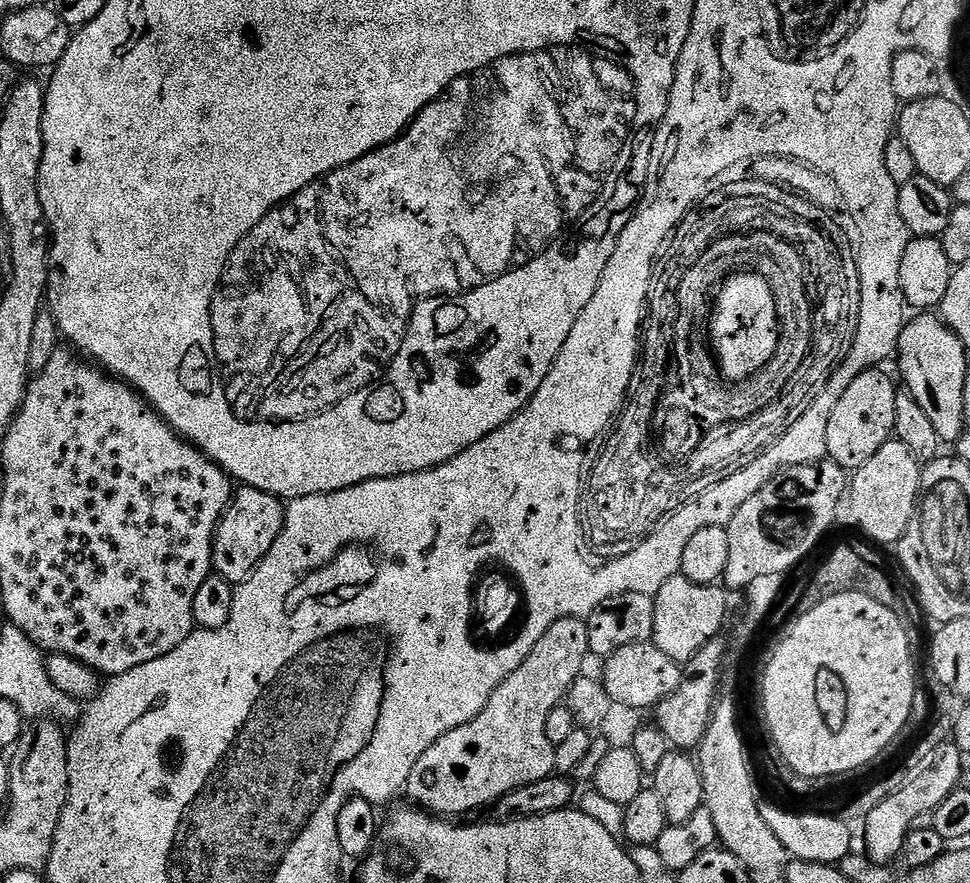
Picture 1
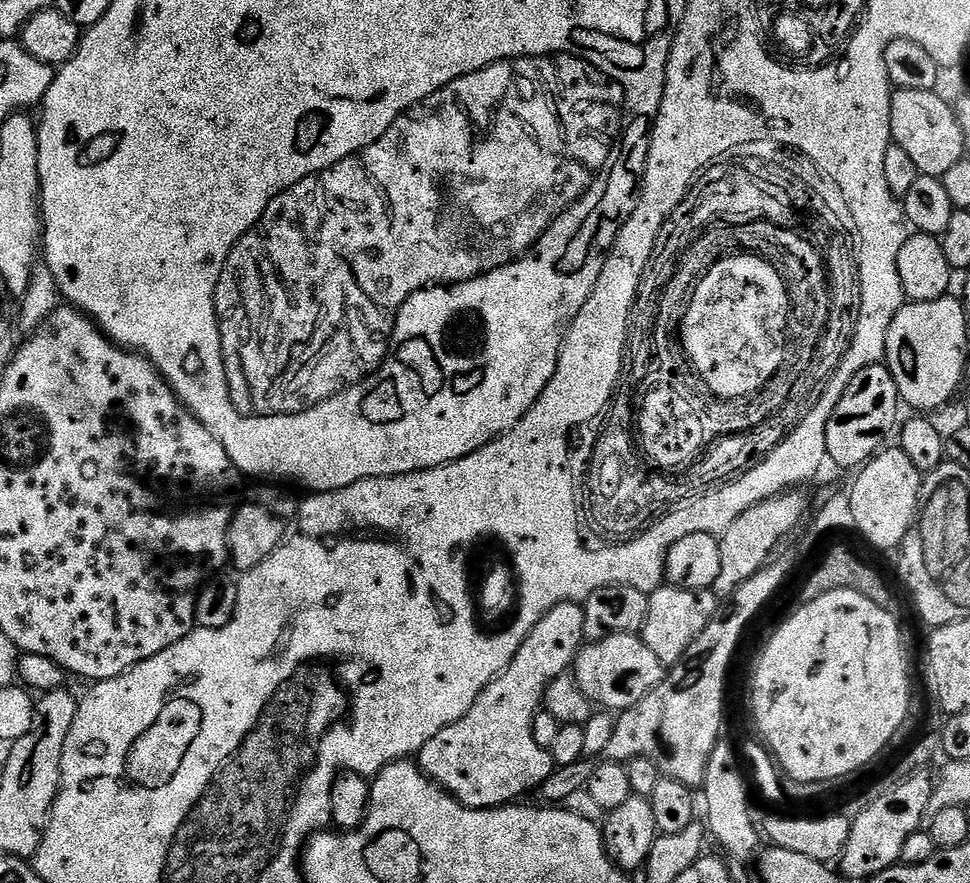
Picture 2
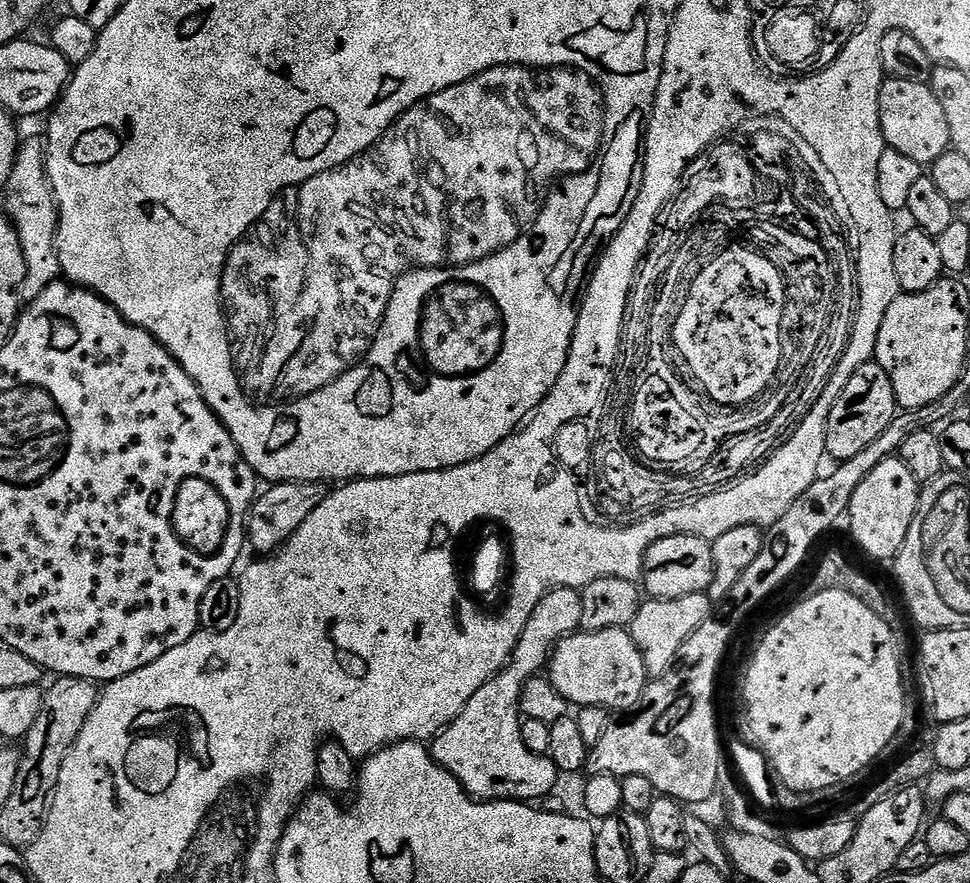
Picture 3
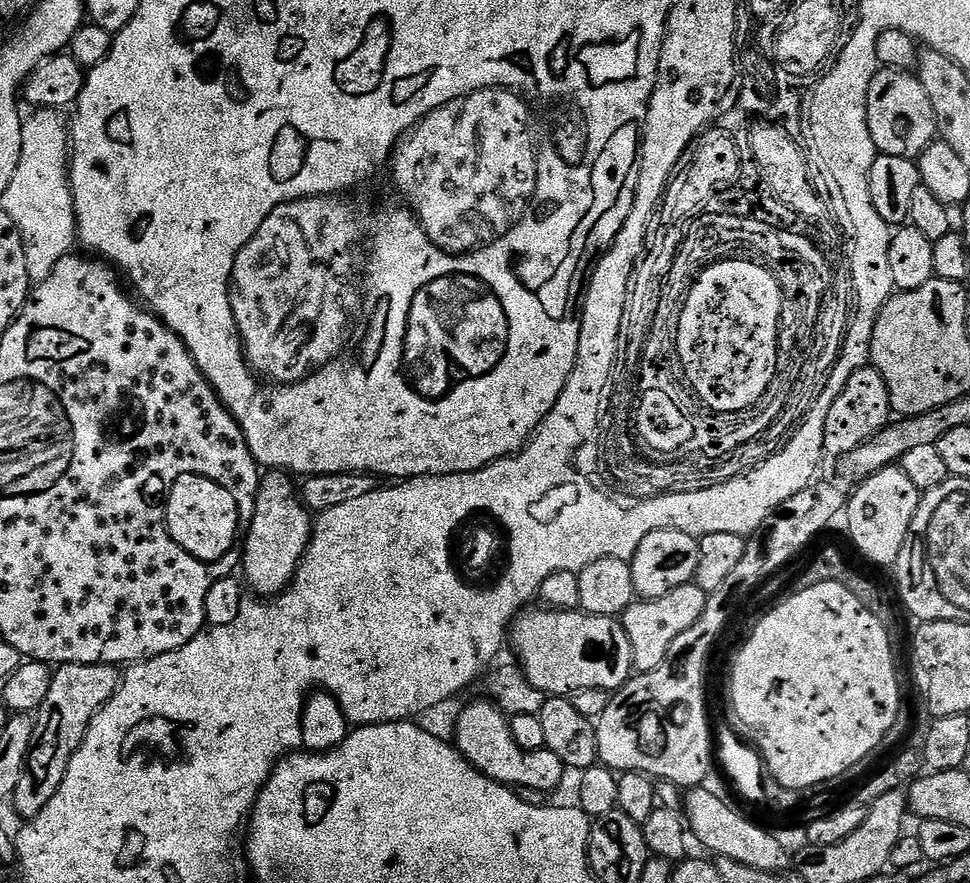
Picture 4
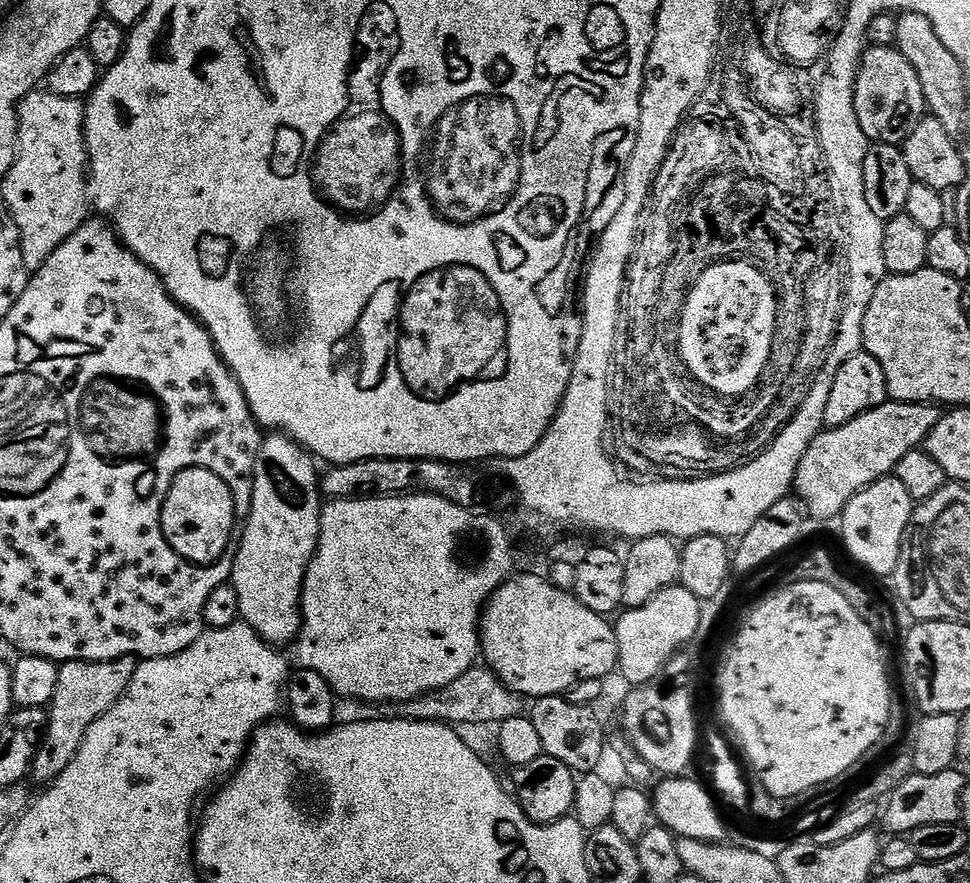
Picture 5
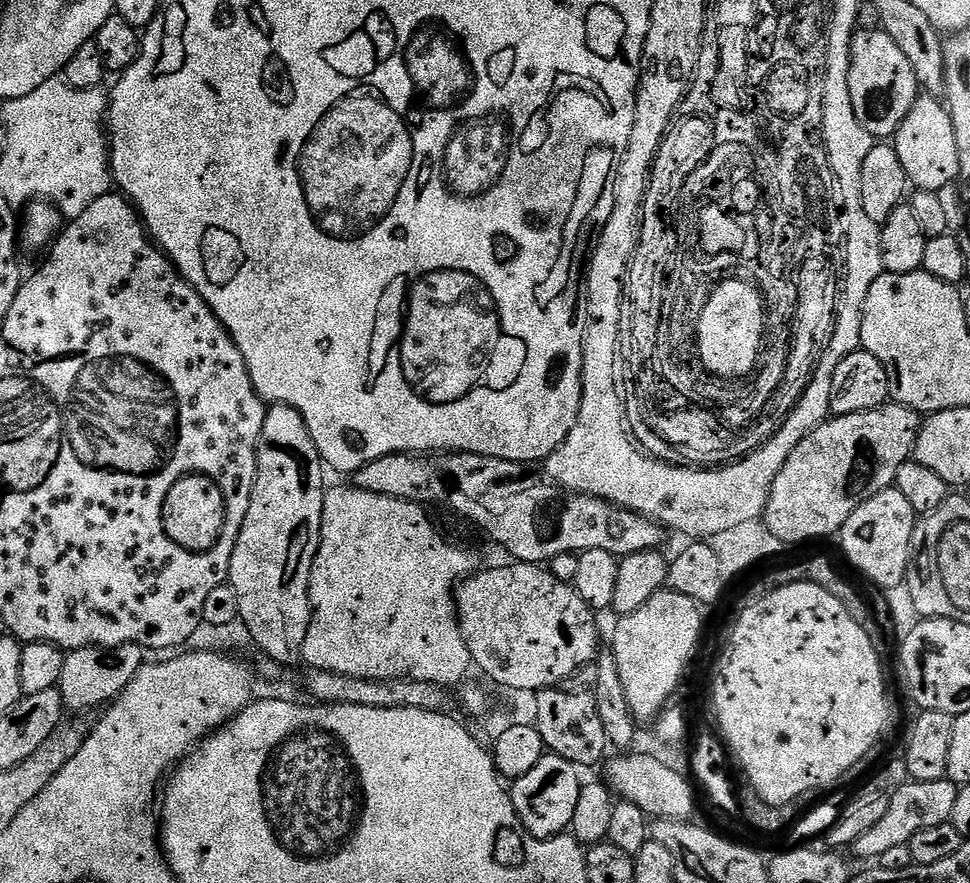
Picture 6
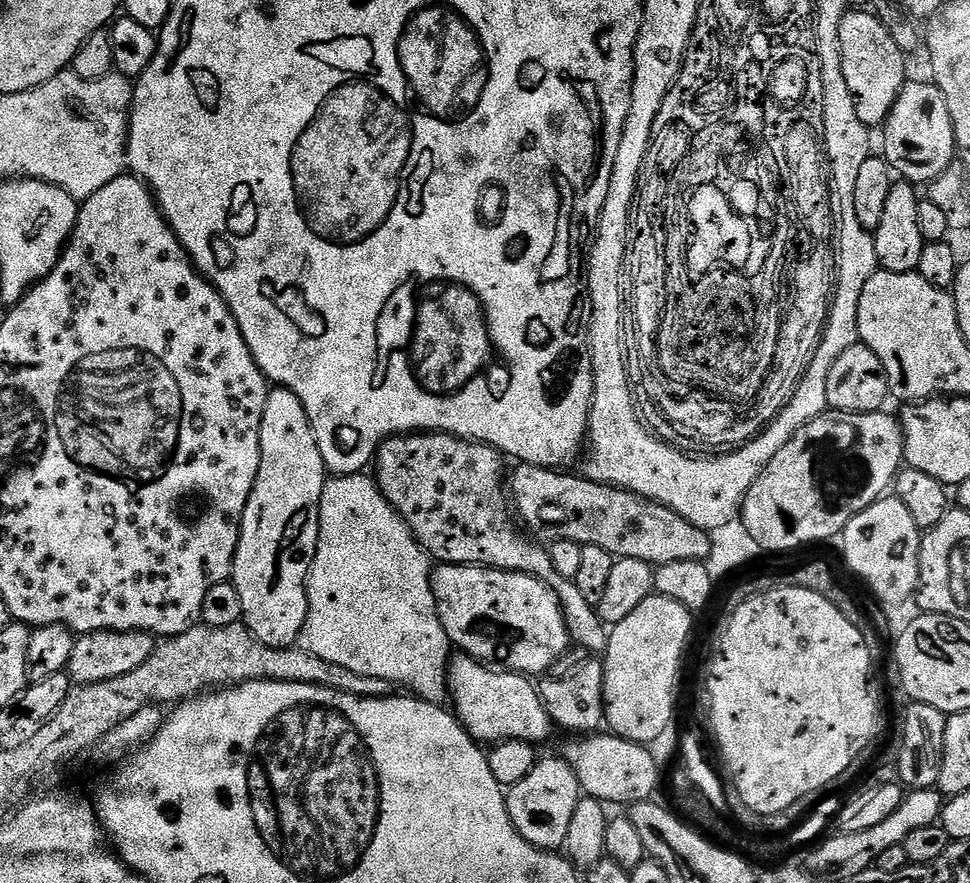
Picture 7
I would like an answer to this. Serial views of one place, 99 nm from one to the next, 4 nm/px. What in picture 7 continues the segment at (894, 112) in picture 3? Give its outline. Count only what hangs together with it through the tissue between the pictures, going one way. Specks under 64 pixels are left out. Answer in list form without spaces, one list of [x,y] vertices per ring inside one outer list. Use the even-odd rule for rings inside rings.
[[[845,12],[838,26],[838,42],[842,54],[842,74],[846,74],[846,86],[850,86],[850,94],[854,94],[858,118],[862,118],[862,122],[869,126],[880,126],[888,119],[898,94],[904,89],[906,54],[898,42],[894,42],[890,30],[879,16],[868,12]]]

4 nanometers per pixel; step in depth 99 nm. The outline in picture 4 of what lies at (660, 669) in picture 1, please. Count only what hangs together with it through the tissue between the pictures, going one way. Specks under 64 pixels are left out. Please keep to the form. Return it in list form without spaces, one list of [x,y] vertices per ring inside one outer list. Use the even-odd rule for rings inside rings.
[[[547,606],[529,607],[527,610],[520,613],[512,622],[510,629],[510,648],[516,651],[515,659],[520,665],[520,669],[526,674],[526,678],[530,682],[530,686],[534,686],[539,692],[543,692],[545,697],[551,698],[554,696],[571,697],[571,692],[605,692],[611,694],[617,692],[621,686],[631,680],[634,675],[632,666],[632,651],[630,650],[630,638],[626,638],[626,630],[623,623],[614,616],[590,616],[583,610],[553,610]]]

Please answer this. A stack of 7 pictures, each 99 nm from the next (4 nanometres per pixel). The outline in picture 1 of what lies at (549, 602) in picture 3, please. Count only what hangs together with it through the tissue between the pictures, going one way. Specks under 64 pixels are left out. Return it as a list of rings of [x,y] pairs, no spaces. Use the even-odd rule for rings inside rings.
[[[562,618],[542,634],[538,646],[530,650],[526,662],[494,690],[490,702],[486,702],[483,710],[470,722],[450,730],[422,758],[418,758],[414,770],[410,770],[410,778],[406,789],[413,805],[427,810],[440,818],[456,818],[459,812],[472,812],[475,808],[487,809],[506,794],[518,790],[522,786],[530,786],[530,782],[538,782],[542,778],[556,772],[554,754],[556,745],[546,738],[546,718],[550,710],[561,707],[565,703],[570,686],[585,671],[584,659],[589,659],[588,625],[581,618]]]

